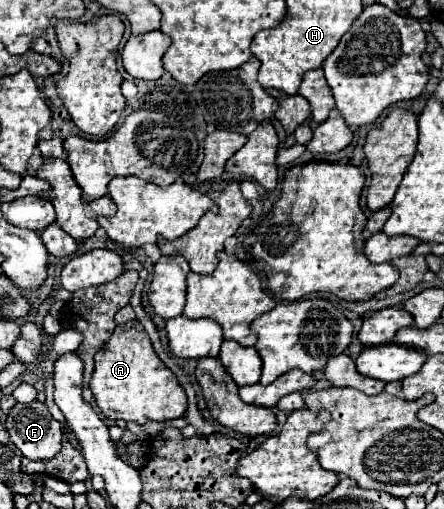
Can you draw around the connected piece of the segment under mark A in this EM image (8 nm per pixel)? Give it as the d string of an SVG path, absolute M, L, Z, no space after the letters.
M136 320L116 326L112 338L100 350L100 362L94 366L90 390L102 414L110 420L134 420L138 424L146 424L146 420L164 422L182 418L188 408L184 388L158 358L144 326Z

